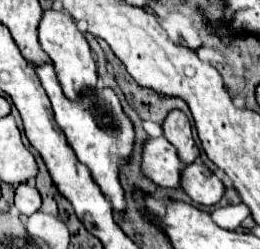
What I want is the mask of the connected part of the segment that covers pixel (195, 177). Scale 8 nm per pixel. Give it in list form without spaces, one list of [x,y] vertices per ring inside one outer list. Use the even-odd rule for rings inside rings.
[[[194,161],[184,169],[182,189],[194,203],[200,203],[204,207],[216,205],[224,195],[222,181],[202,161]]]

